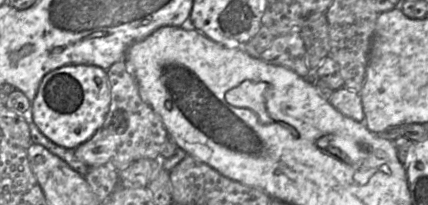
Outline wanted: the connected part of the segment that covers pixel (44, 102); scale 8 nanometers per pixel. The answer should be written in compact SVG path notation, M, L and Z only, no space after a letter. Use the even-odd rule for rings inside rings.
M65 65L43 77L31 102L30 116L50 141L74 150L103 125L109 105L110 85L106 70L94 65Z

